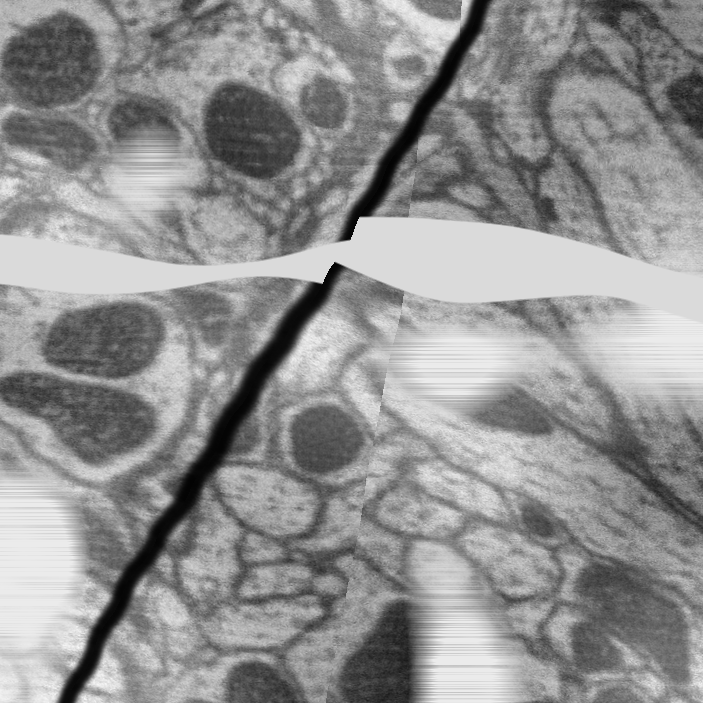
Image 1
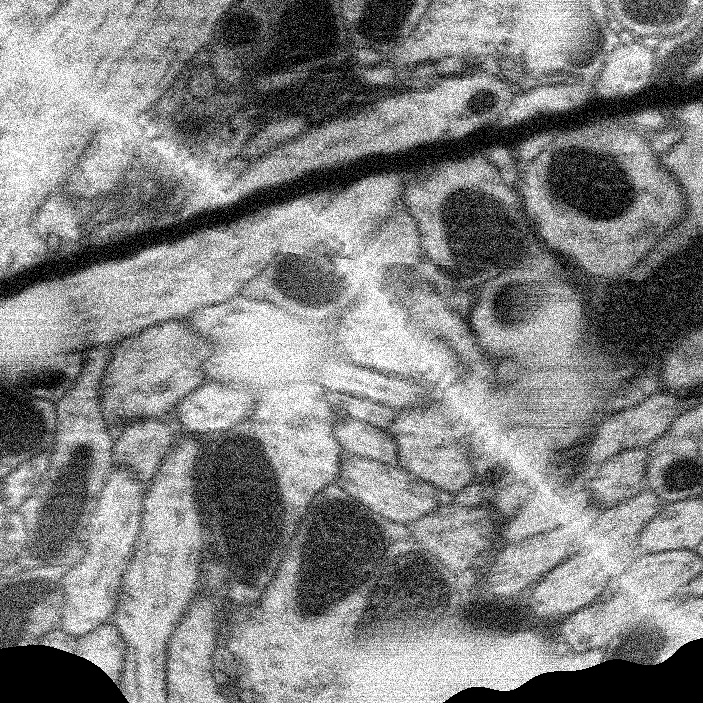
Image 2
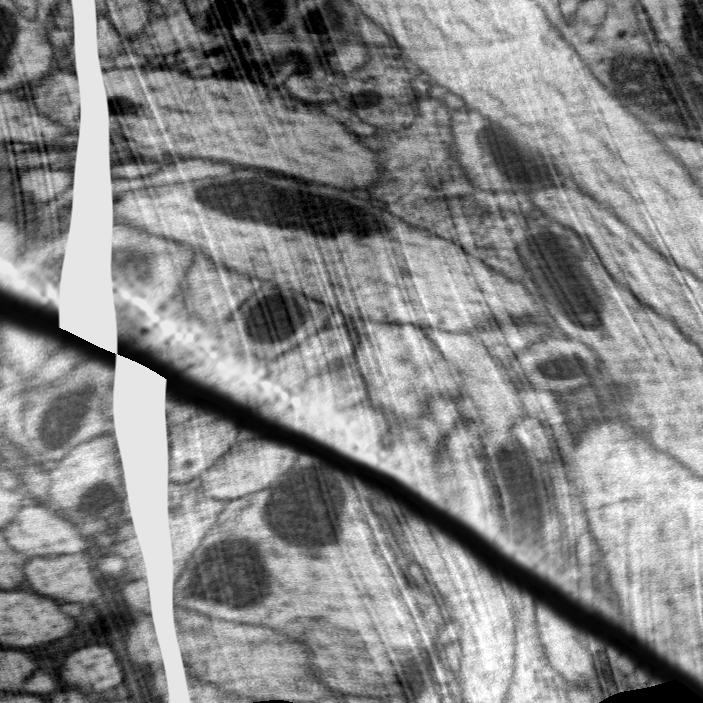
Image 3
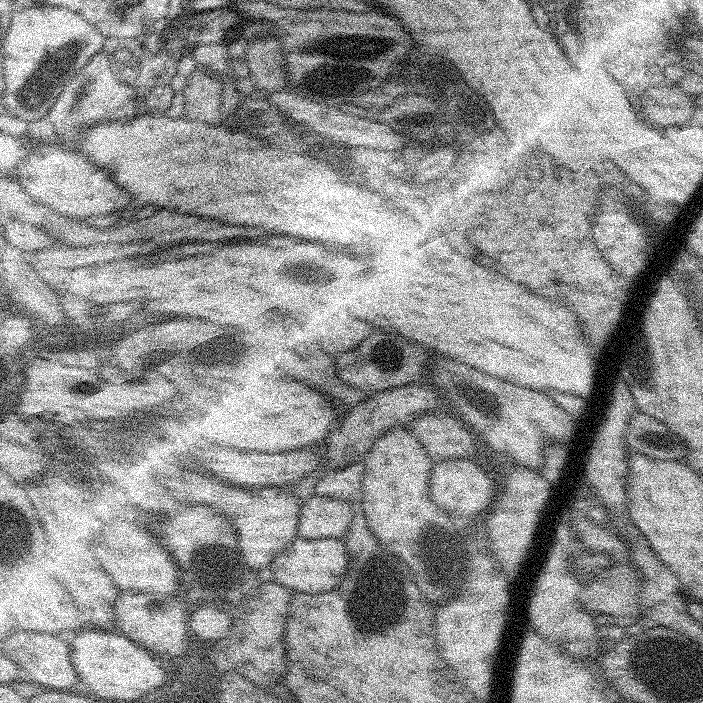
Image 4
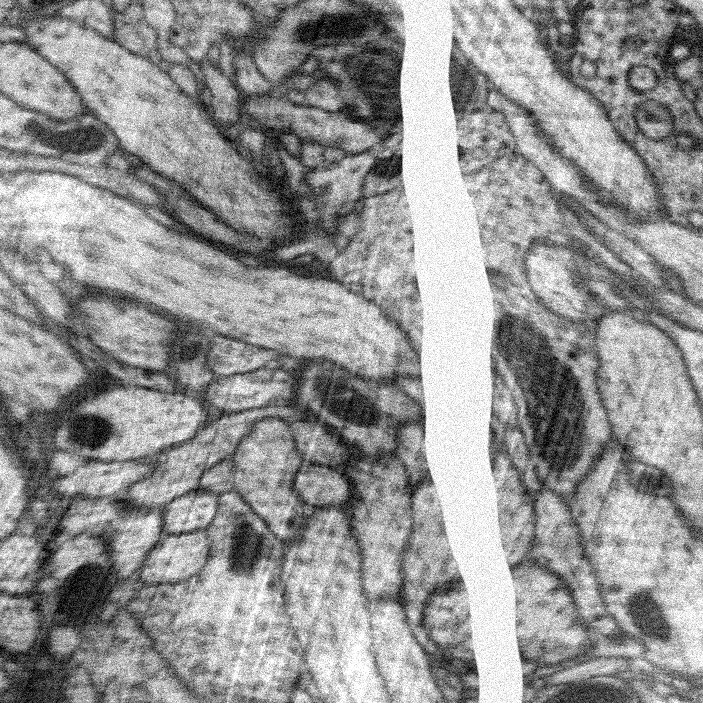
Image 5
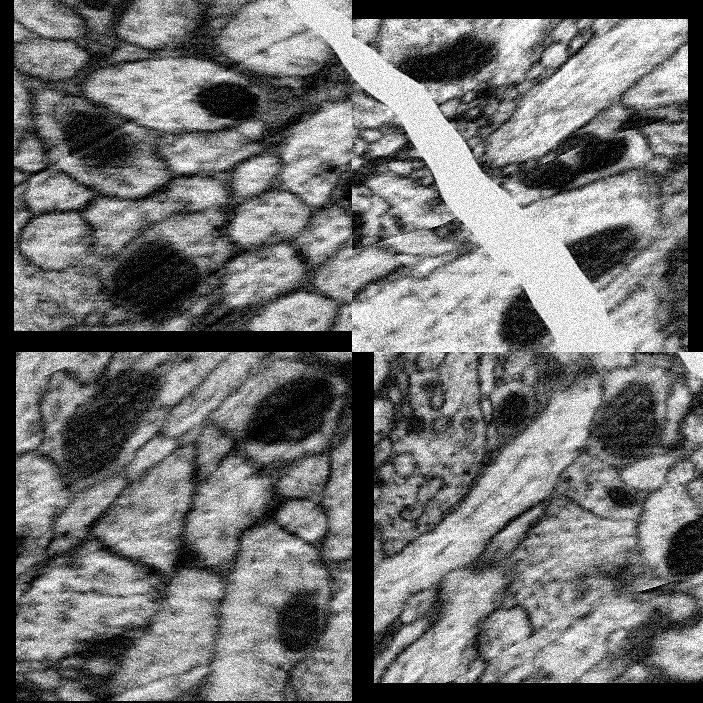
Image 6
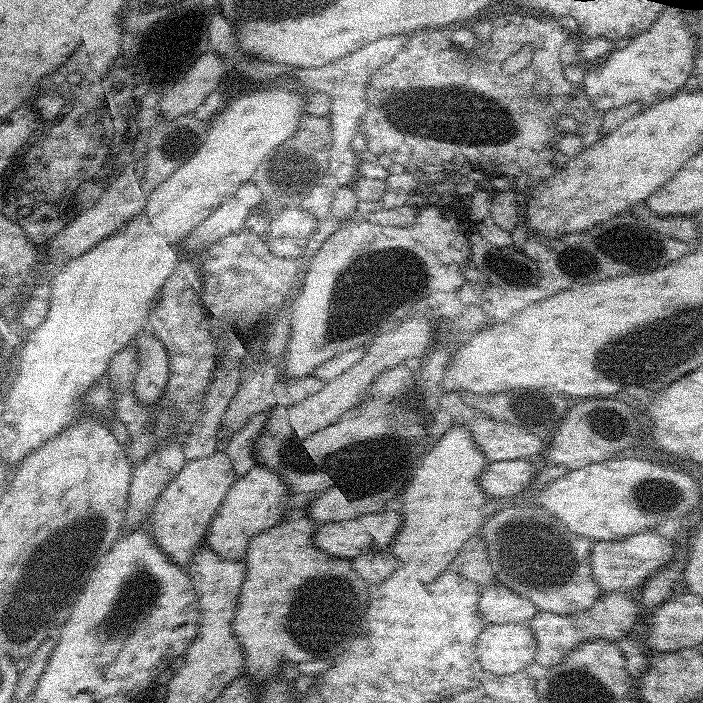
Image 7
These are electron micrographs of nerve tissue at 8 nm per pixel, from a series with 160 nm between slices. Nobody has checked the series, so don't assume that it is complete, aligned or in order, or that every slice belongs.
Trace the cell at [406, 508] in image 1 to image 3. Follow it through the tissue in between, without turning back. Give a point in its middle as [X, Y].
[337, 391]

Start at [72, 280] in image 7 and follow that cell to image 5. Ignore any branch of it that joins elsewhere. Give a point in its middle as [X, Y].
[654, 412]

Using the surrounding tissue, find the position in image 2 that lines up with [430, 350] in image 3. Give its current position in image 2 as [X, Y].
[132, 353]

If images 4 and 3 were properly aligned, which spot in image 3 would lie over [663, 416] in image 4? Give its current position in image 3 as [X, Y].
[605, 344]

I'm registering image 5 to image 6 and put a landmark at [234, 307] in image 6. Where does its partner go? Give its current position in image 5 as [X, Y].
[10, 644]

